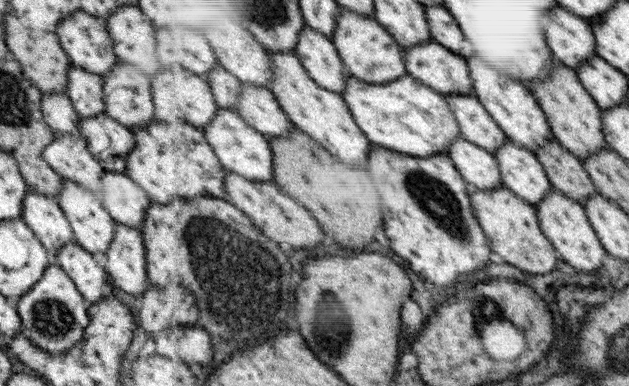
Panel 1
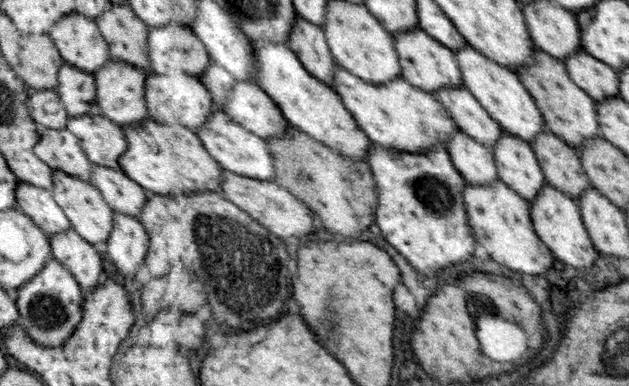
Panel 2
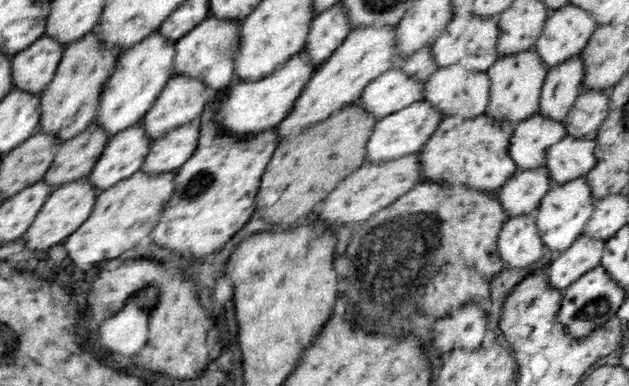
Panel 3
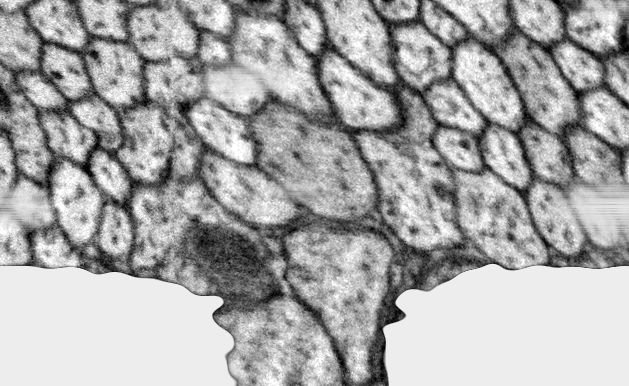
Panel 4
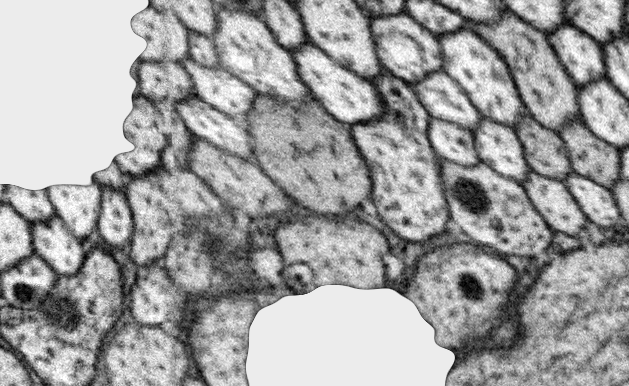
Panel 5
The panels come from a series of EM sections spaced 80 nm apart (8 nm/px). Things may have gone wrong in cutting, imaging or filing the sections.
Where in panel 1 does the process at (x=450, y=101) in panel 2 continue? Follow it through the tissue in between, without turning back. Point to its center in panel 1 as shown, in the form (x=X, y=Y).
(x=478, y=125)

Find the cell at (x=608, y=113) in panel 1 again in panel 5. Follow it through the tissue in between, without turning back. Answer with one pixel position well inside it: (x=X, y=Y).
(x=605, y=110)

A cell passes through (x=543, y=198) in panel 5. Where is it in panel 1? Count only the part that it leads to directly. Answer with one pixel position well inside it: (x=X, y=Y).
(x=566, y=223)

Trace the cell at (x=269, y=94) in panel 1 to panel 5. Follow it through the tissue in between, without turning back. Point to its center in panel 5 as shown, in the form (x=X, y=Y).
(x=219, y=88)

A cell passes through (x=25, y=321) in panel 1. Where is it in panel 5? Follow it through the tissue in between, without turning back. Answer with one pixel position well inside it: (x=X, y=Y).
(x=26, y=283)

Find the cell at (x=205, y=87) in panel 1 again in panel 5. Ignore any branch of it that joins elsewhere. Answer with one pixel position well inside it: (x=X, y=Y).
(x=159, y=82)

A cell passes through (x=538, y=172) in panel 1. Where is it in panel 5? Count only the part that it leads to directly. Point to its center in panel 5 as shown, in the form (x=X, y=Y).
(x=499, y=147)

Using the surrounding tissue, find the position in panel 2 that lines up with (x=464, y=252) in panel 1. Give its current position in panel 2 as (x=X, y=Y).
(x=458, y=250)

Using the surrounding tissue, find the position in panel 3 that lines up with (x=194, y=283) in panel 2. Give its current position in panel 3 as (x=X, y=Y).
(x=440, y=292)

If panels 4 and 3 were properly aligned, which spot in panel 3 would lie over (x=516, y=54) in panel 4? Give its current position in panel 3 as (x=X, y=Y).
(x=108, y=43)

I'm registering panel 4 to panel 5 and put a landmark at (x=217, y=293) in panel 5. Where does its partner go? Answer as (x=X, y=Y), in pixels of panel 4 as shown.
(x=218, y=290)

